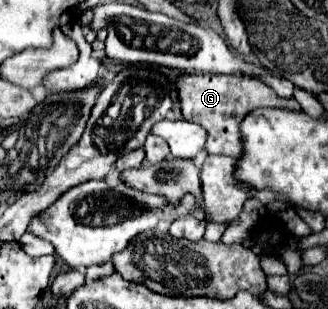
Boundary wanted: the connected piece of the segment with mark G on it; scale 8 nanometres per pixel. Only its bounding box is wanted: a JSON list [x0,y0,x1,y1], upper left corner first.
[175,74,301,156]

